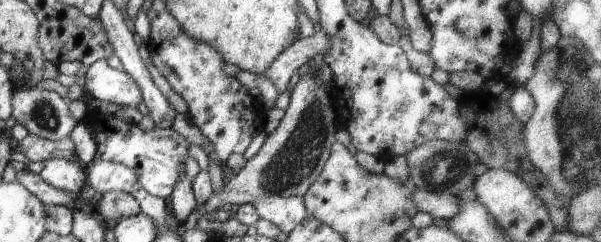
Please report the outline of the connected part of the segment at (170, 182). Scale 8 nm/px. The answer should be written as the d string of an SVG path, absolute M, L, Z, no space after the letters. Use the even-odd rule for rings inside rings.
M87 110L84 118L86 122L94 130L94 140L97 145L97 150L92 159L93 162L114 162L114 164L124 164L136 174L141 186L152 196L156 196L166 200L170 198L174 191L176 182L180 180L182 172L185 172L185 160L188 157L189 143L186 139L175 132L173 129L166 130L154 129L152 131L144 131L138 124L128 123L117 118L114 114L108 112L100 112L100 110Z

